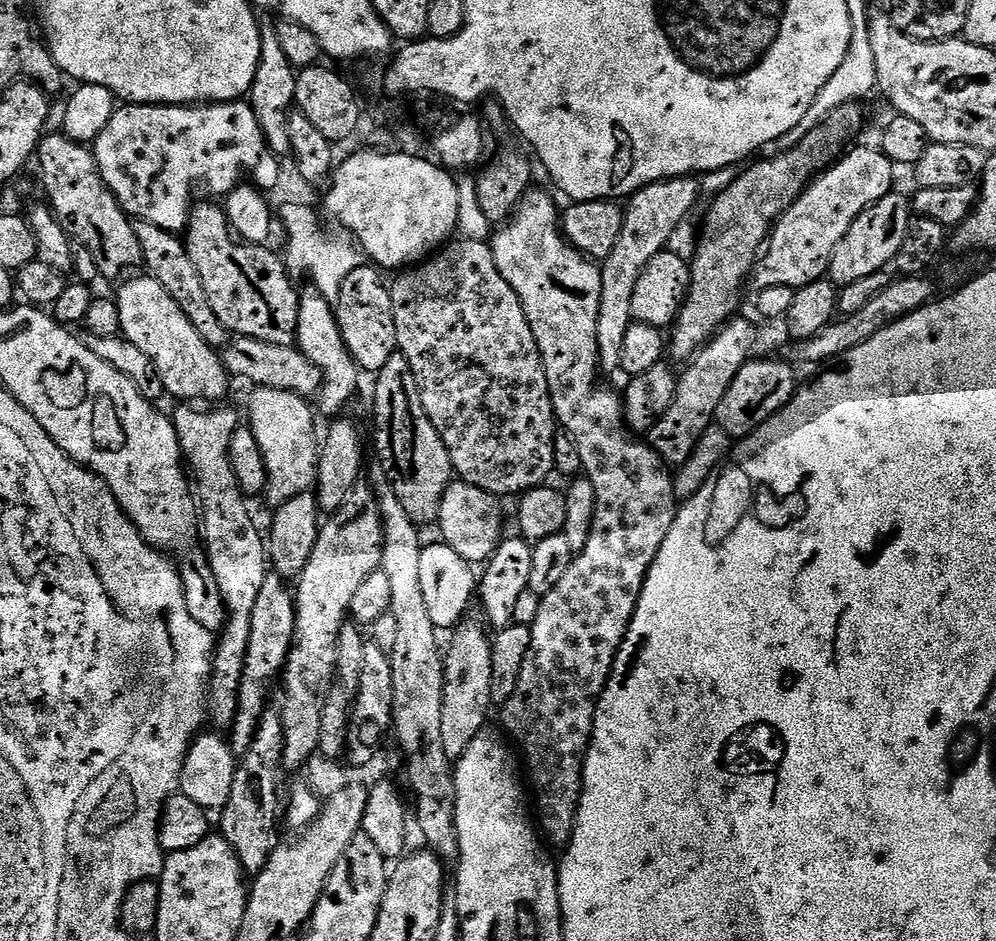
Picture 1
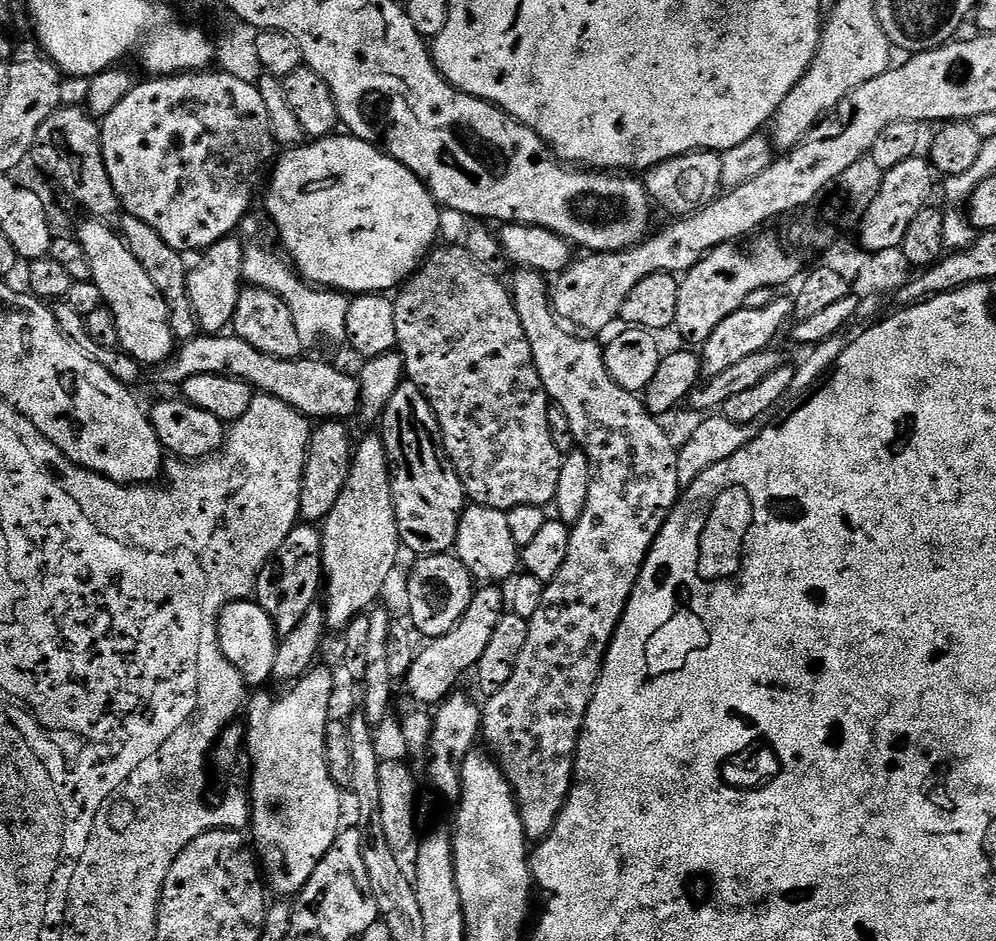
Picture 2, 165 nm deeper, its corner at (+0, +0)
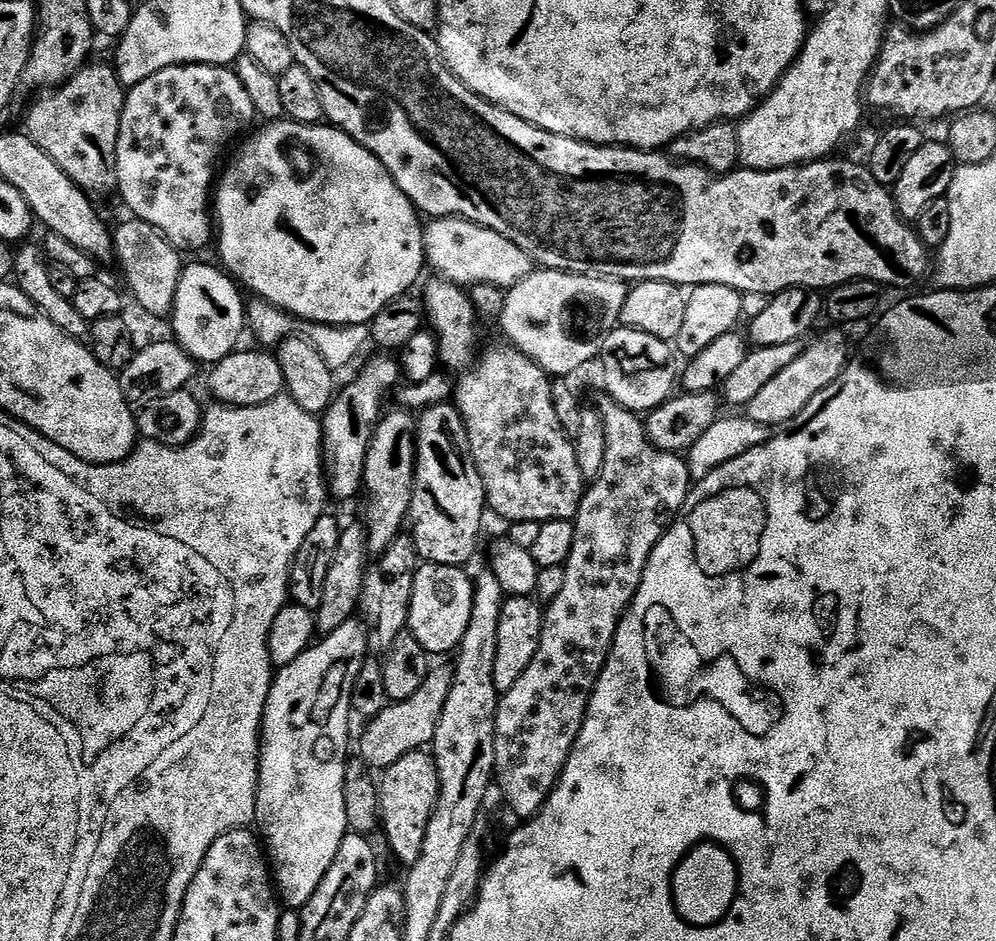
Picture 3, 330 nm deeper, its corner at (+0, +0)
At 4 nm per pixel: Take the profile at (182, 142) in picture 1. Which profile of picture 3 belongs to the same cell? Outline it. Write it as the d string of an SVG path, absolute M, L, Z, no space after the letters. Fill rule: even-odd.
M175 64L172 68L158 70L150 78L127 89L124 97L122 118L126 122L126 130L118 134L118 172L116 186L118 196L124 199L135 219L154 226L178 250L185 253L196 252L213 243L214 216L210 211L210 197L218 180L216 163L224 152L224 147L235 138L239 132L247 133L252 120L257 119L254 102L250 102L250 94L236 76L235 71L228 66L214 64ZM197 108L200 116L191 120L188 111ZM188 127L196 127L196 140L200 144L188 145Z

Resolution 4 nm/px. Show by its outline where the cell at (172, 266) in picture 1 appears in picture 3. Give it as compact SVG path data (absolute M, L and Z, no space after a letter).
M128 218L125 224L114 228L112 246L114 261L120 267L133 298L140 303L141 310L152 316L171 317L182 271L178 249L157 228L135 218Z

